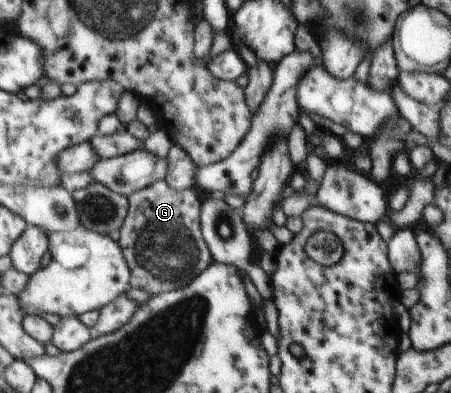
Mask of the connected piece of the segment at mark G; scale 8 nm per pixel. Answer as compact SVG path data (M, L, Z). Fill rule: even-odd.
M166 178L158 179L128 196L128 214L121 226L118 244L130 269L131 288L144 289L151 295L184 288L213 263L213 256L202 234L201 204L194 188L173 189Z

